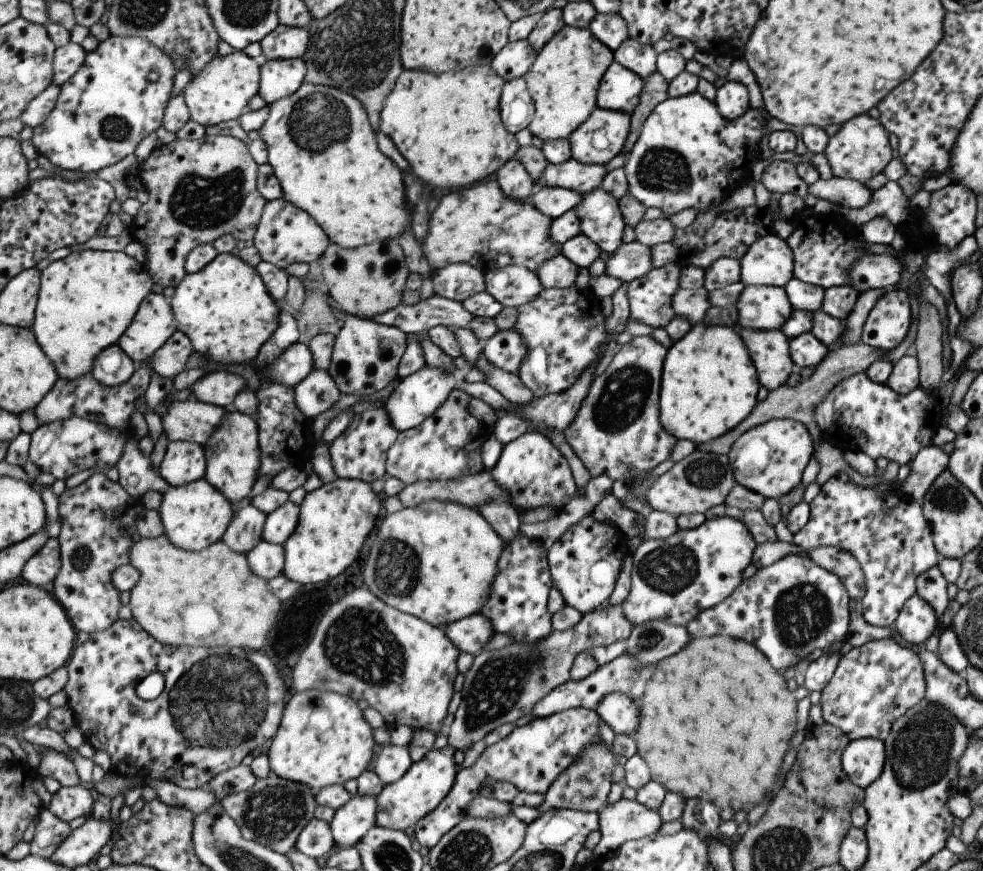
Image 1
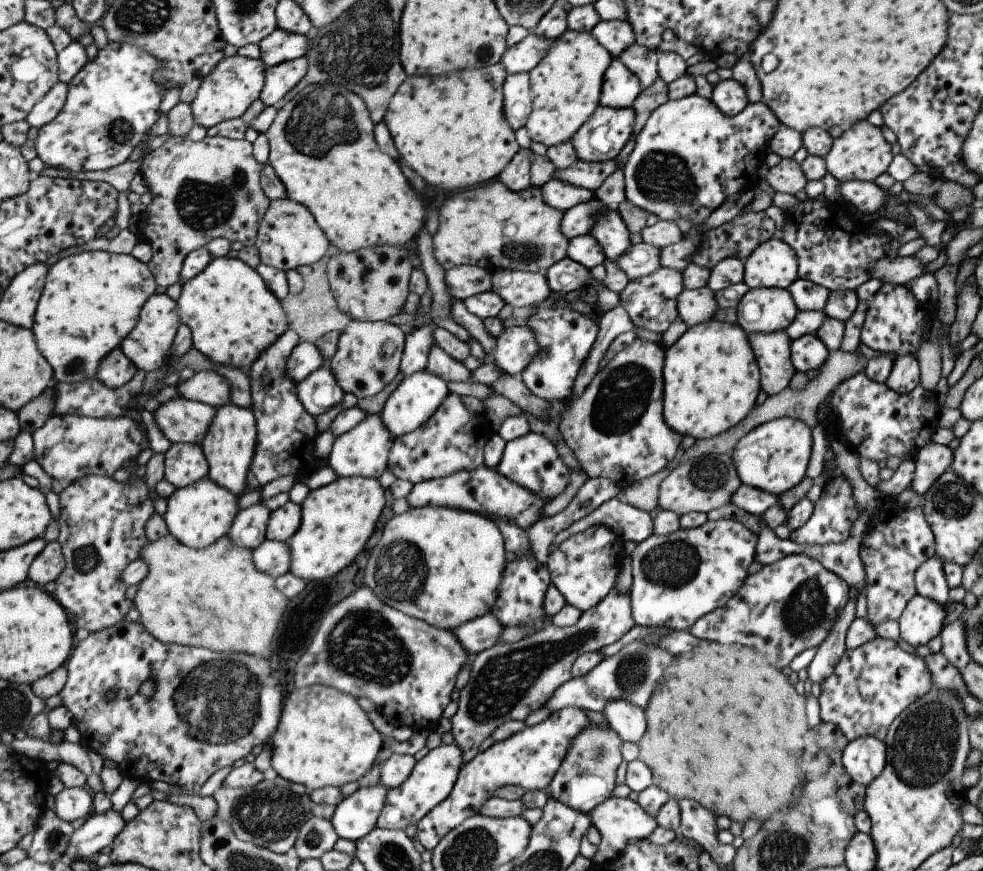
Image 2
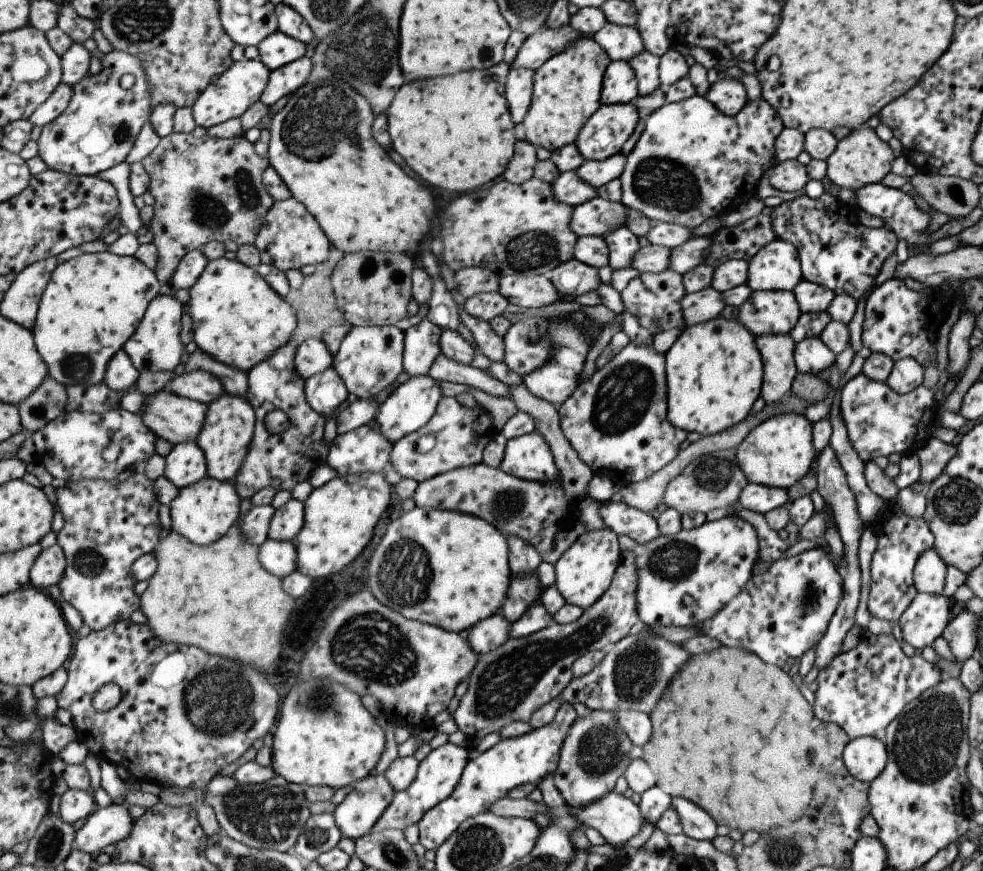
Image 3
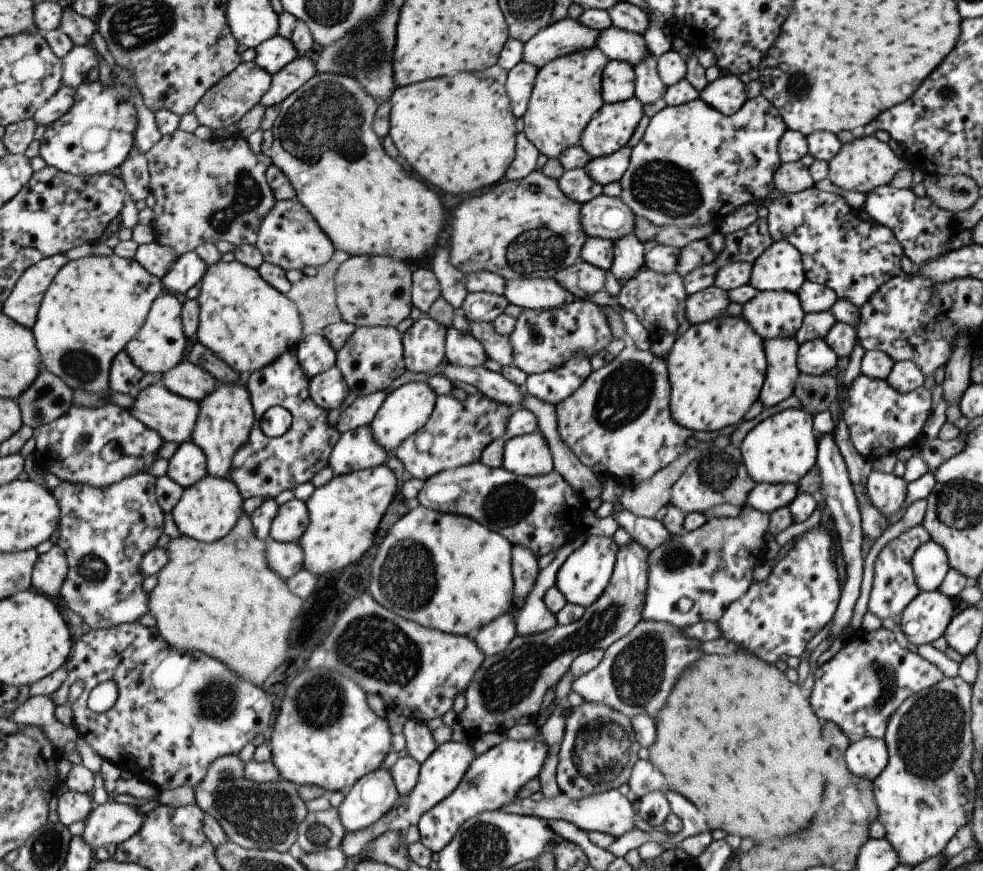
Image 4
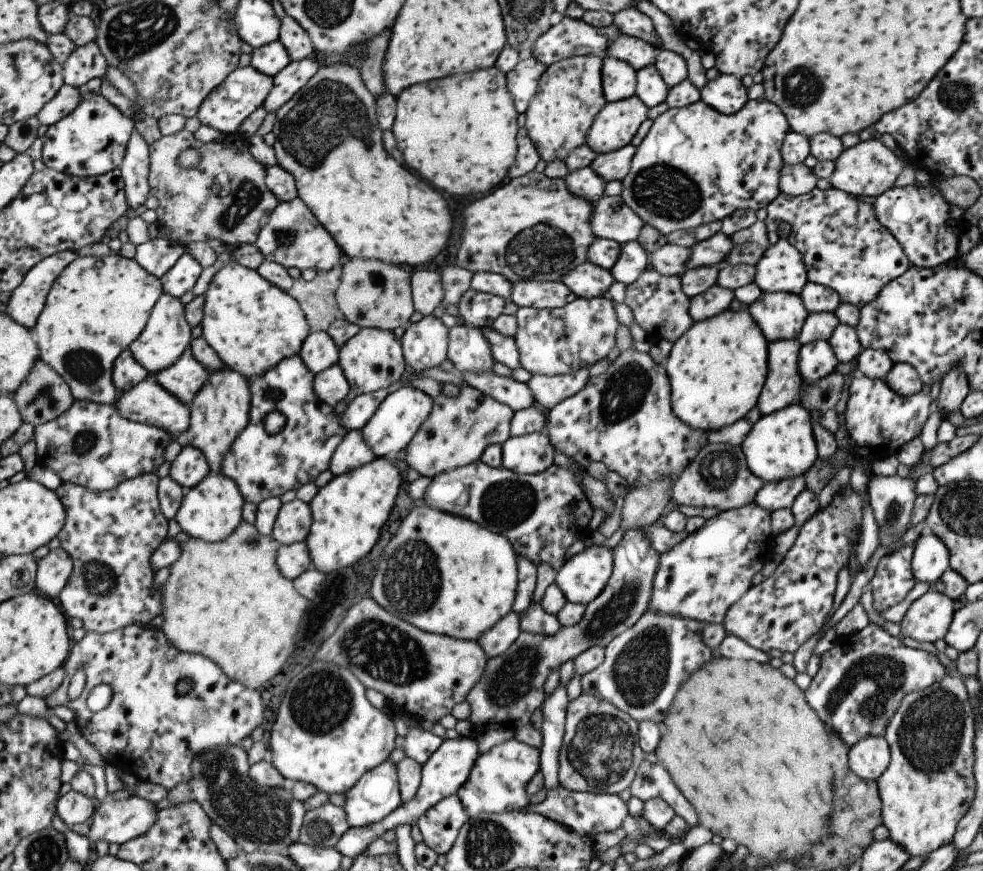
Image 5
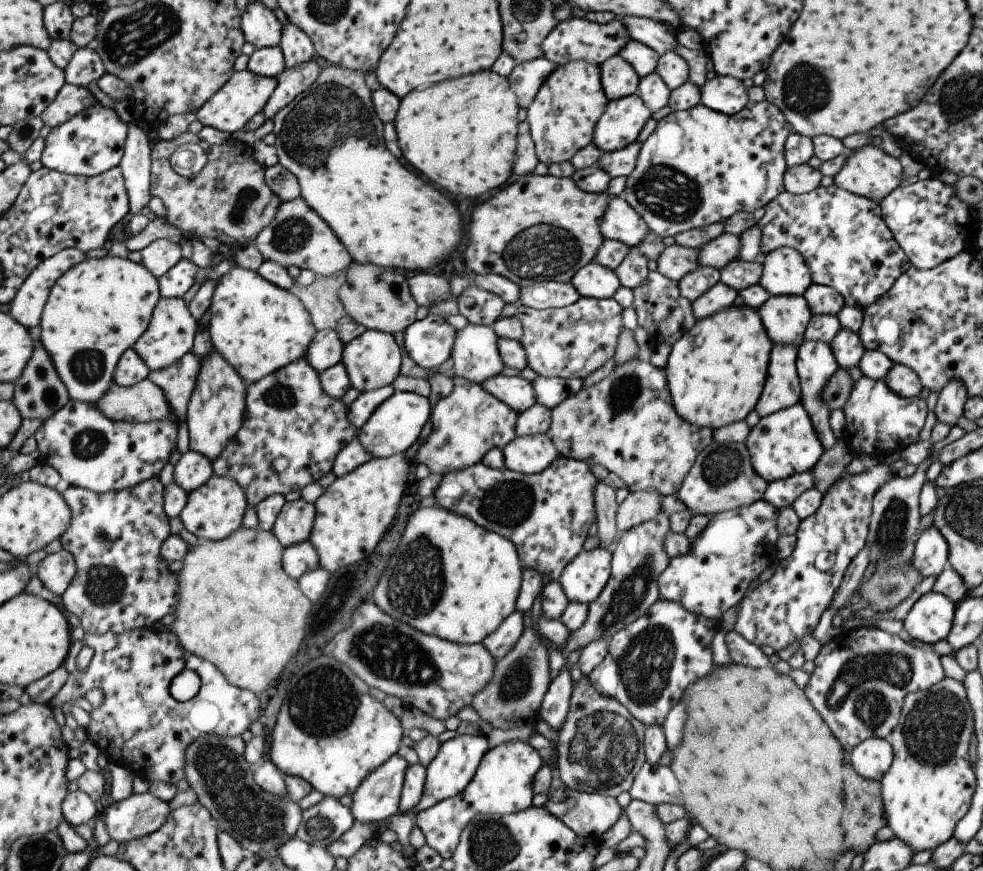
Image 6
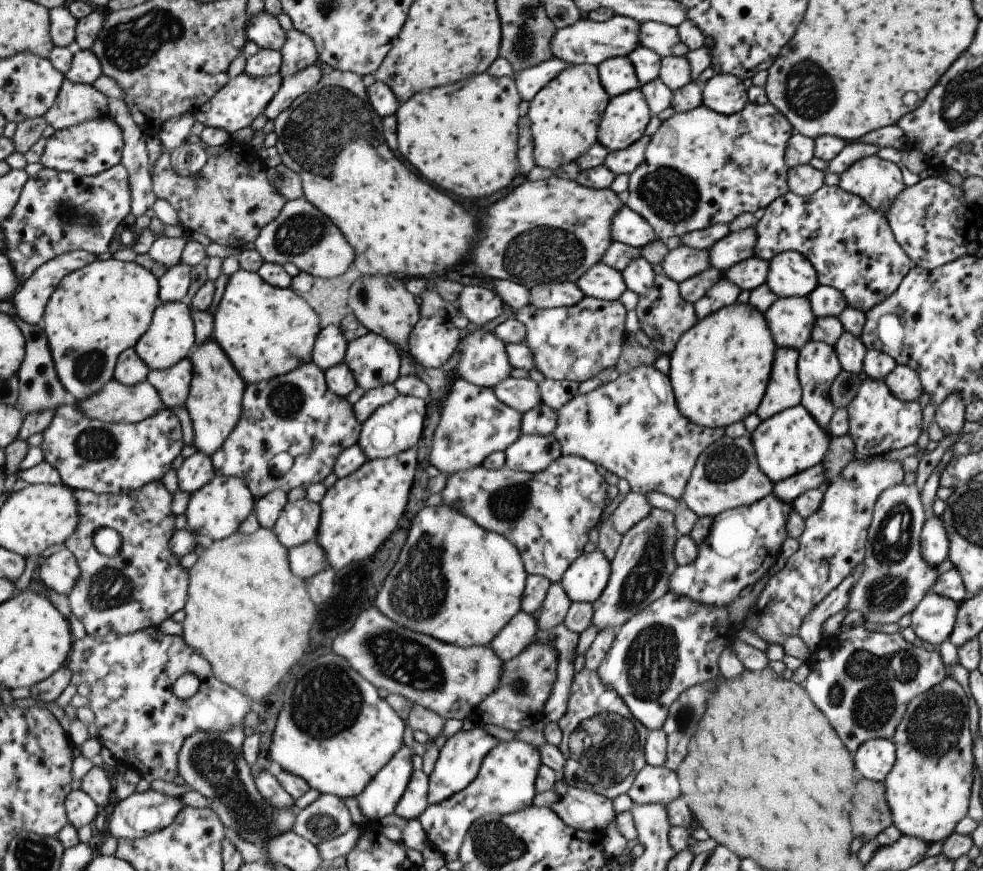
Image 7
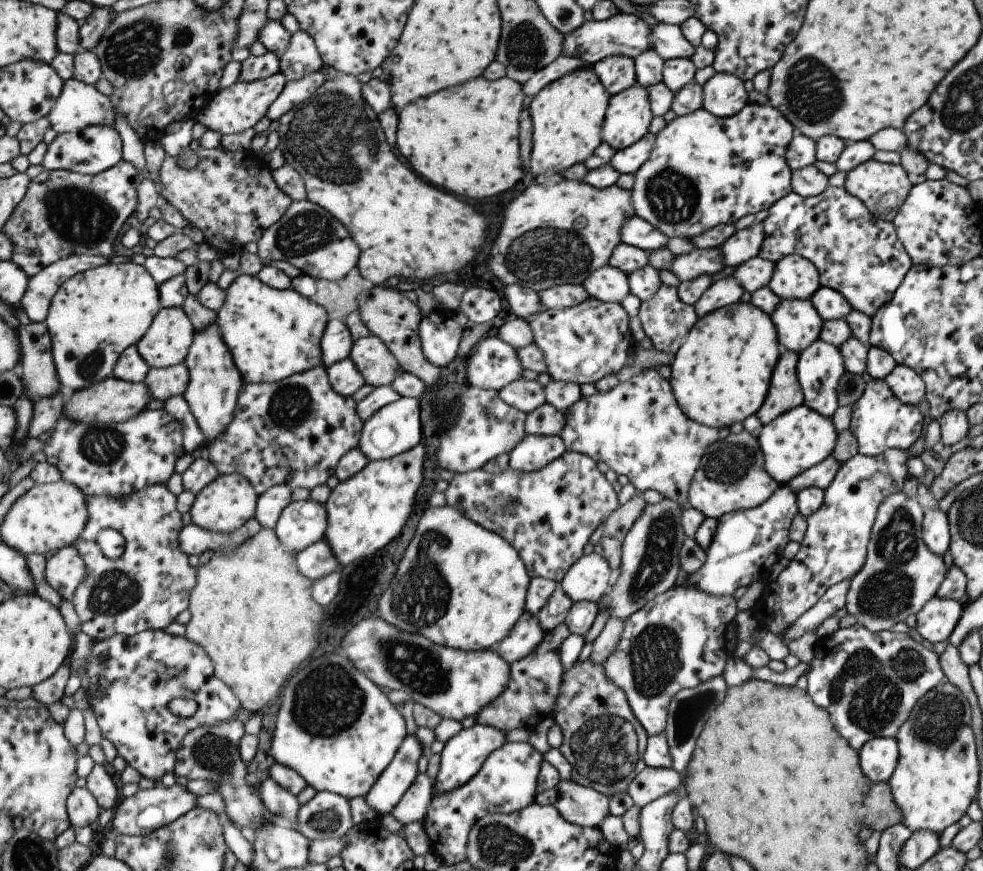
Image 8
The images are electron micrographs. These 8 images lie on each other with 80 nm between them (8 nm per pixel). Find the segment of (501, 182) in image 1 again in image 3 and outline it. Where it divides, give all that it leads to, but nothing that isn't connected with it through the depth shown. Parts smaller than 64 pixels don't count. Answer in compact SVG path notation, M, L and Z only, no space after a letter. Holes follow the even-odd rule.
M516 140L513 156L509 159L501 178L513 184L528 181L533 176L532 170L537 161L533 145L525 140Z

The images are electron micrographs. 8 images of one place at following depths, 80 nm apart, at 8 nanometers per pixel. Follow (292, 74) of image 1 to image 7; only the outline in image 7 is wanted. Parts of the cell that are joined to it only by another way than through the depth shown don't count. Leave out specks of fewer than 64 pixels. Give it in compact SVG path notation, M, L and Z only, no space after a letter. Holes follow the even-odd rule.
M311 65L309 68L298 72L296 75L284 77L284 84L280 92L272 98L271 104L265 110L268 119L273 121L284 113L302 94L313 90L323 78L323 70L318 65Z

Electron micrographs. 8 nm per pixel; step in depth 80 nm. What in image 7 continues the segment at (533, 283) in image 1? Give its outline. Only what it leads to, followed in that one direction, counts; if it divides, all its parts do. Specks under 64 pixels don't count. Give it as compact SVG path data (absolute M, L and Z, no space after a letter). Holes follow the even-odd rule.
M572 282L543 283L528 291L529 302L536 309L570 307L584 297L581 289Z

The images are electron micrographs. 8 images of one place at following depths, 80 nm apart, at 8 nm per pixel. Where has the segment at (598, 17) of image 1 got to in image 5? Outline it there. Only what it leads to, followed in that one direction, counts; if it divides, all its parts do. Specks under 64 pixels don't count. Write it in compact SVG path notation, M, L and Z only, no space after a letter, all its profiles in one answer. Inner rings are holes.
M627 35L620 36L613 41L606 50L607 57L613 57L628 62L636 72L643 67L654 64L654 58L659 50L648 42Z

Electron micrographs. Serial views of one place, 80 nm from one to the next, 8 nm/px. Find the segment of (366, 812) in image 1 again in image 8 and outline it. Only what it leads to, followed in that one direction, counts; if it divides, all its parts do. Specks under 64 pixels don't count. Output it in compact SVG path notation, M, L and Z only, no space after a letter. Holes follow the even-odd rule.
M415 732L401 741L385 772L365 797L367 804L377 812L378 818L389 816L391 809L411 786L418 773L419 757L425 749Z

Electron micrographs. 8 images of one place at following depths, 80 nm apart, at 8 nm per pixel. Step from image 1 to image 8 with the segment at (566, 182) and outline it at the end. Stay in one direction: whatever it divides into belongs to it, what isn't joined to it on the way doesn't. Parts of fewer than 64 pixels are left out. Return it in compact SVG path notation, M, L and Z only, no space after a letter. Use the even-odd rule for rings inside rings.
M645 133L637 142L627 148L615 151L610 158L611 165L619 174L634 172L649 158L656 135Z

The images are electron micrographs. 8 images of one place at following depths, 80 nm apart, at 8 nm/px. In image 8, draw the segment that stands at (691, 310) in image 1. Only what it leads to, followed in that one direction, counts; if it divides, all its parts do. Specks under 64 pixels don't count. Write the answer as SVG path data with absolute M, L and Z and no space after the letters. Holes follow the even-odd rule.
M733 275L711 283L709 288L694 304L694 311L698 318L712 313L714 310L740 301L744 290Z

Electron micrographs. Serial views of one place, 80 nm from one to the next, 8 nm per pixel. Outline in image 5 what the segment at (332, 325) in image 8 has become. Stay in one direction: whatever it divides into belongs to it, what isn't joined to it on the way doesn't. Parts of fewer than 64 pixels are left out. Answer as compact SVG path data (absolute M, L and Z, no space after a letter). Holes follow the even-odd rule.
M327 331L312 332L301 349L304 363L316 374L340 362L340 348Z

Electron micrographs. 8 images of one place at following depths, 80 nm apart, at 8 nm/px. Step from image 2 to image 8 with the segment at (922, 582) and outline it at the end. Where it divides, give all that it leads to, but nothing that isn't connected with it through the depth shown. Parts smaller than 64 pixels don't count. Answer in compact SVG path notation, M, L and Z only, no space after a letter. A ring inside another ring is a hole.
M938 508L927 509L923 513L921 538L933 554L942 558L950 543L946 513Z

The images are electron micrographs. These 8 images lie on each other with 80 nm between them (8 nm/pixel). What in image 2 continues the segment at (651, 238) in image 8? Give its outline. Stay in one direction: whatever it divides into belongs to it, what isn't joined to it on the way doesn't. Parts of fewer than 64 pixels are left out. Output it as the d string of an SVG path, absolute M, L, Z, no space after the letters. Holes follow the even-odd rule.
M593 198L584 203L576 204L563 212L560 229L562 235L567 237L580 237L589 235L596 221L596 217L604 212L602 202Z

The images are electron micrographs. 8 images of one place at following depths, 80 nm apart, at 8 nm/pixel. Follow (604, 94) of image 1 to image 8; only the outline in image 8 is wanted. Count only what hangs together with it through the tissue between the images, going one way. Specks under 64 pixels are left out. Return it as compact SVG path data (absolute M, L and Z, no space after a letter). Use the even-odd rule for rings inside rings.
M606 56L593 63L591 69L610 95L620 93L636 83L634 60L631 57Z

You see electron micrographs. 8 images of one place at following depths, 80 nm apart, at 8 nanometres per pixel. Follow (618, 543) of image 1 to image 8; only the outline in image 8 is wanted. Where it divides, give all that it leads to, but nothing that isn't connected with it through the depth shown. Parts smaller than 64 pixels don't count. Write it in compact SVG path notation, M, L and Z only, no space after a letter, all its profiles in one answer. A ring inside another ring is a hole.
M592 552L581 555L558 583L572 603L585 601L599 604L610 590L612 577L607 561Z

